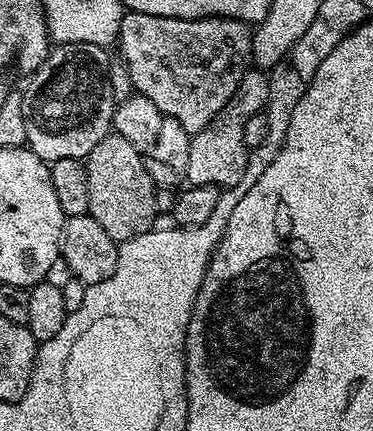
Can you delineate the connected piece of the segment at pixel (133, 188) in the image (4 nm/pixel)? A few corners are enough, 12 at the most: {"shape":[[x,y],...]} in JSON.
{"shape":[[110,133],[86,160],[88,214],[117,244],[153,230],[158,184]]}

